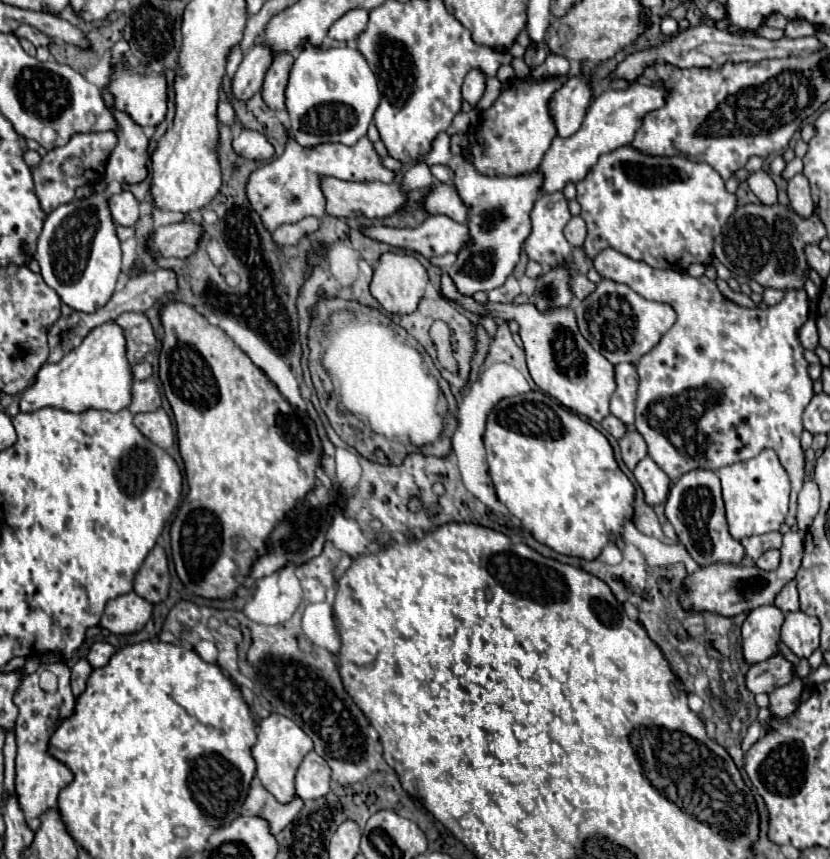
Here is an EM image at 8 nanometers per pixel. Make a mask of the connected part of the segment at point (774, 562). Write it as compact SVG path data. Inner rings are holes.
M767 550L755 564L761 570L775 570L779 566L779 550Z

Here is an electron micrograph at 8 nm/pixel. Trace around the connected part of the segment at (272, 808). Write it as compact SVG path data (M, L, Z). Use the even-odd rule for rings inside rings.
M255 786L247 796L243 814L263 816L265 820L269 820L271 832L279 834L301 812L301 806L303 806L303 800L299 796L295 796L293 802L281 804L273 798L273 794L269 794L269 790L265 790L265 786Z

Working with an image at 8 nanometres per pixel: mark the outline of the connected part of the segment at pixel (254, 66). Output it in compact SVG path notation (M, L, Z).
M255 42L255 46L243 56L243 62L235 72L231 94L237 100L249 100L255 92L259 92L263 84L263 76L271 66L273 58L275 54L273 50L269 50L269 46L265 46L263 42Z

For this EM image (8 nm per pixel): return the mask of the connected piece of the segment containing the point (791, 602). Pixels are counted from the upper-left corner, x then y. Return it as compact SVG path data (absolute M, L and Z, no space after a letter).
M791 580L783 586L783 590L775 598L775 606L783 612L795 612L799 610L799 594L797 594L797 582Z

